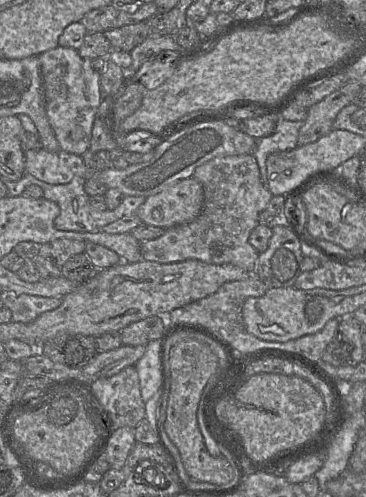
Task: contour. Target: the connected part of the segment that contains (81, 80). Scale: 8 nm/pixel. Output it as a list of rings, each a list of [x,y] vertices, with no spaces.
[[[58,45],[40,54],[38,59],[46,115],[60,149],[81,156],[89,149],[96,114],[104,99],[100,74],[93,70],[91,59],[81,57],[73,48]]]

